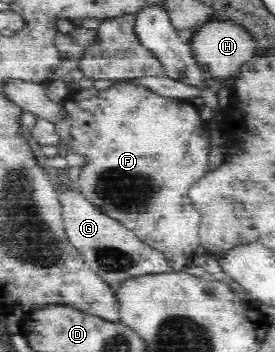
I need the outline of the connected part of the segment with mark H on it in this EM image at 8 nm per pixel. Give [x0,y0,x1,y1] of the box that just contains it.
[189,16,259,80]

